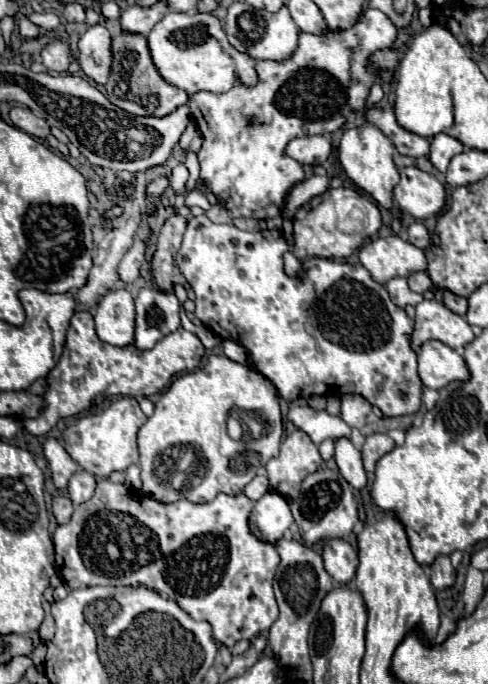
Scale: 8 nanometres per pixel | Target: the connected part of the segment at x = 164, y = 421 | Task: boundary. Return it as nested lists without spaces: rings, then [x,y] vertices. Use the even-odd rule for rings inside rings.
[[[211,355],[205,367],[181,375],[161,395],[155,403],[155,413],[139,429],[141,491],[163,503],[181,497],[205,503],[213,501],[219,493],[237,495],[271,457],[279,455],[281,435],[281,409],[275,387],[255,369],[239,365],[225,355]],[[233,407],[257,411],[265,423],[265,435],[249,441],[233,441],[225,429]]]

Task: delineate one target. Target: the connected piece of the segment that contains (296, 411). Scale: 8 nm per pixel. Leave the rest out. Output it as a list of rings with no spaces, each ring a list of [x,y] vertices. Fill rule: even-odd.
[[[309,405],[291,407],[287,417],[295,423],[297,429],[305,431],[315,445],[319,445],[323,439],[335,441],[341,437],[351,437],[351,427],[341,417],[331,417],[327,411],[317,411]]]

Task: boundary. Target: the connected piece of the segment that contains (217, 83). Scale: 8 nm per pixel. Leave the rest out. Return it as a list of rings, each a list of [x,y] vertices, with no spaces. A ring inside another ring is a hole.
[[[167,13],[147,35],[147,47],[159,75],[187,95],[197,91],[225,93],[235,81],[255,85],[255,61],[227,45],[223,25],[209,13]]]

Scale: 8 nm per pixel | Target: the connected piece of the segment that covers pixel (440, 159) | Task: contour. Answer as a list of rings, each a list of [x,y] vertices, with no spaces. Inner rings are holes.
[[[439,133],[431,139],[431,149],[429,149],[429,161],[433,163],[433,167],[439,171],[439,173],[445,173],[449,161],[463,153],[463,145],[455,139],[455,137],[449,137],[445,133]]]

